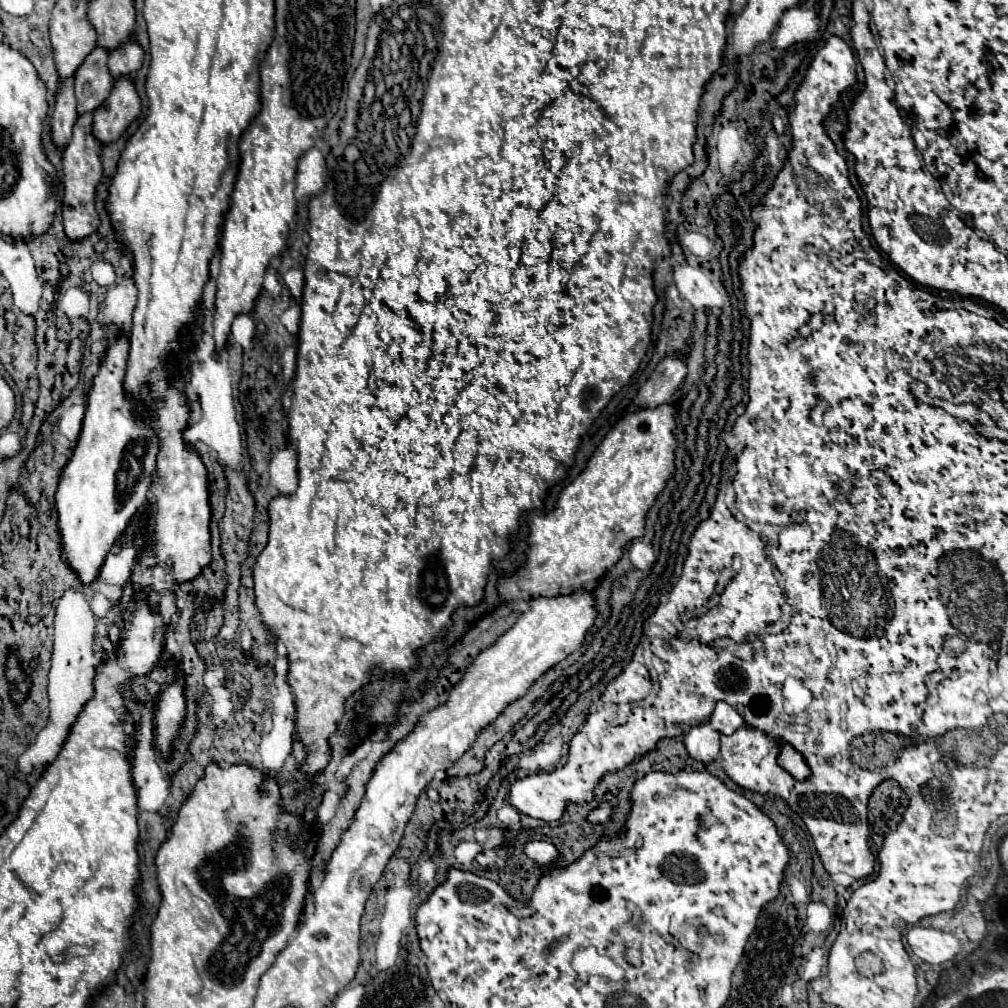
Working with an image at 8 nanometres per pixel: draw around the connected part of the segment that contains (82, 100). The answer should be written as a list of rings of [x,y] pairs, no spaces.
[[[96,47],[74,75],[74,83],[76,83],[74,93],[80,115],[96,111],[110,95],[114,81],[110,71],[106,69],[106,61],[108,61],[106,51]]]

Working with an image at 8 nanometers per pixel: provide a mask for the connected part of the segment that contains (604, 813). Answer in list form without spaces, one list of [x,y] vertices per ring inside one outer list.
[[[608,793],[608,795],[604,797],[602,805],[600,805],[600,807],[596,807],[596,809],[588,815],[588,821],[590,821],[590,823],[604,823],[604,821],[608,821],[608,819],[610,819],[610,811],[612,811],[614,803],[616,803],[616,797]]]

